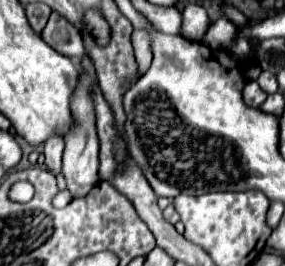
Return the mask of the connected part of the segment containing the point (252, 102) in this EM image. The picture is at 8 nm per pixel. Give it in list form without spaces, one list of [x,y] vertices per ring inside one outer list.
[[[248,81],[244,85],[242,97],[244,97],[244,101],[246,101],[248,107],[260,107],[262,101],[266,99],[266,93],[262,93],[262,89],[256,85],[256,81]]]

